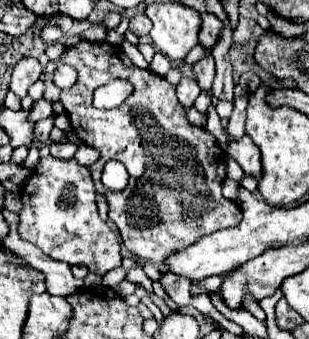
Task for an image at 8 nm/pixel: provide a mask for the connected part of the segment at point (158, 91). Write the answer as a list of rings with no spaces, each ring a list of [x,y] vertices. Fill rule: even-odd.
[[[82,41],[66,49],[58,61],[46,65],[44,85],[44,99],[62,101],[74,135],[100,153],[100,159],[90,167],[94,187],[96,193],[106,197],[108,217],[116,223],[132,255],[160,267],[170,253],[178,253],[204,235],[240,223],[240,207],[222,195],[220,181],[226,179],[226,153],[204,127],[194,127],[186,121],[186,109],[176,99],[174,85],[164,77],[136,67],[120,47]],[[60,65],[70,65],[78,71],[74,87],[60,89],[54,85],[54,71]],[[116,79],[128,81],[134,91],[112,111],[96,109],[92,105],[94,87]],[[110,159],[124,163],[130,173],[130,183],[124,191],[110,191],[100,181],[102,169]],[[174,159],[178,159],[178,167],[170,167]]]

